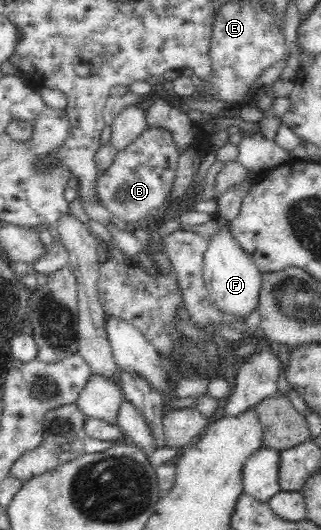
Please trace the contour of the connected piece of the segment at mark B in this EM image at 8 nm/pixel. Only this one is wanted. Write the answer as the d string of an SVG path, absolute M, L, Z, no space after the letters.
M148 127L127 148L119 150L109 169L95 181L96 199L123 222L133 225L149 220L171 200L178 172L179 147L171 133L162 127Z

